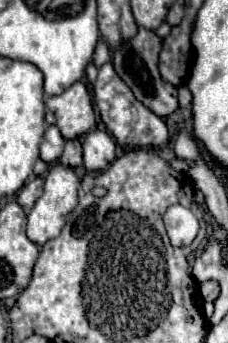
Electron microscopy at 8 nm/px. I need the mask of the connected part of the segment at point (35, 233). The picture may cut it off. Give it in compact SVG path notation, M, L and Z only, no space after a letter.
M64 165L50 167L44 183L44 193L28 211L28 237L44 245L48 239L60 235L66 215L78 203L78 175Z

